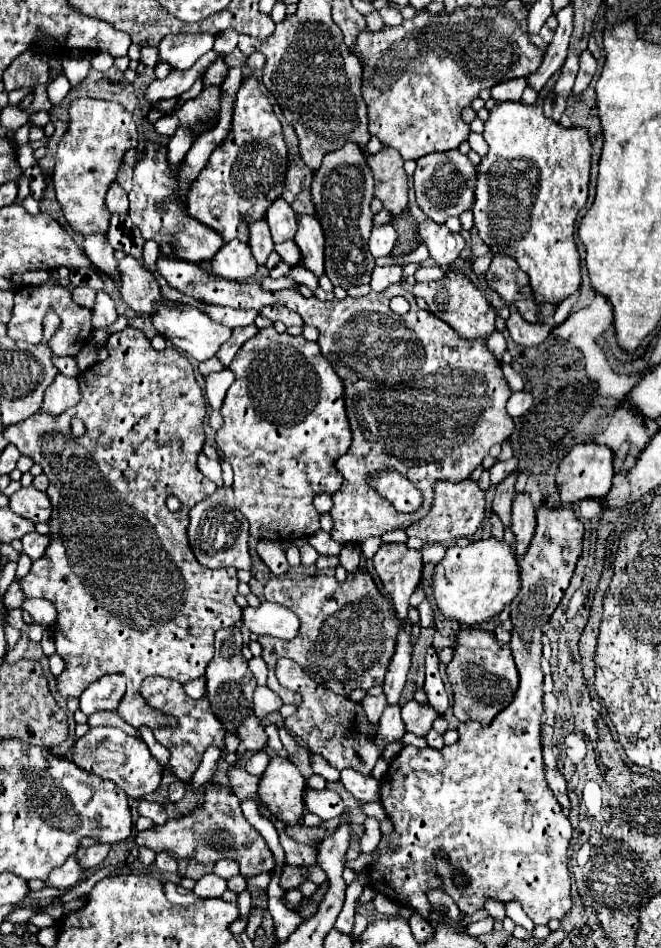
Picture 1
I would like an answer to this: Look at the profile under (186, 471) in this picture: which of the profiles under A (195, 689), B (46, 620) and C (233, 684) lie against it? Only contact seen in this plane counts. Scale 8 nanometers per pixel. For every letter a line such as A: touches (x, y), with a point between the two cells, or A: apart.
A: touches (193, 679)
B: touches (49, 602)
C: touches (213, 645)

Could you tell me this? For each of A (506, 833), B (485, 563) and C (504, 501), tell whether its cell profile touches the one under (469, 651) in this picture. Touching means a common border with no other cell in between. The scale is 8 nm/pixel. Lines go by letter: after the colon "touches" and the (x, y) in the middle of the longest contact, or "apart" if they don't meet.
A: touches (512, 698)
B: touches (470, 626)
C: apart

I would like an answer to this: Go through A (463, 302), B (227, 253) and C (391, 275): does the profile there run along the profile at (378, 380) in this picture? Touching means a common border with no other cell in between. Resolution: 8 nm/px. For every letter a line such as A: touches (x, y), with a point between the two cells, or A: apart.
A: touches (453, 329)
B: touches (228, 279)
C: touches (386, 288)

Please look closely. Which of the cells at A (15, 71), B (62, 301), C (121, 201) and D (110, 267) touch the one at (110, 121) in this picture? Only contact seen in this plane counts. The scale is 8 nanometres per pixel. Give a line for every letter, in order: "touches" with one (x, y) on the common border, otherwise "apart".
A: apart
B: apart
C: touches (105, 197)
D: touches (95, 233)

